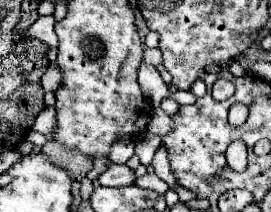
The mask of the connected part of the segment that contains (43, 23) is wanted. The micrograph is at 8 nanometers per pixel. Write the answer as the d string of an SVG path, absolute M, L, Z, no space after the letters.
M40 16L40 18L28 28L28 36L36 38L36 40L40 40L40 42L44 42L44 44L48 44L50 48L54 48L54 46L58 44L58 38L56 38L56 34L54 34L54 24L56 24L54 16Z

